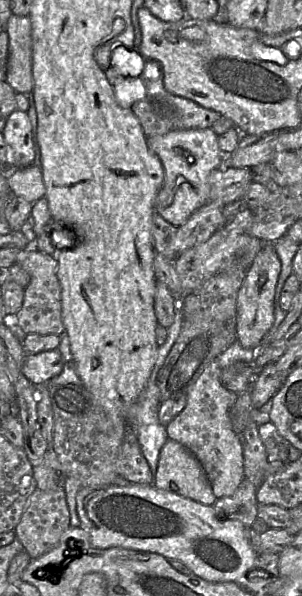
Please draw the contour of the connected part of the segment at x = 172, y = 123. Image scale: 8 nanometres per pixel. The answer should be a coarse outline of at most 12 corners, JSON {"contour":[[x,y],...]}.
{"contour":[[155,62],[132,111],[146,138],[211,128],[221,115],[169,93]]}

